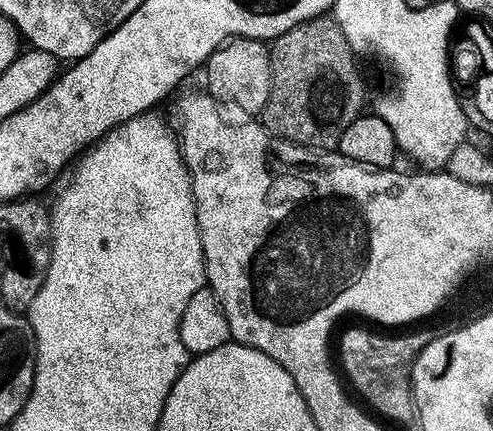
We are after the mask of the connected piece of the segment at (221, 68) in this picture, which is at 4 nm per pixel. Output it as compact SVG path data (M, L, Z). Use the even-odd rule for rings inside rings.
M231 38L212 52L204 67L205 74L205 89L219 103L227 102L228 105L243 110L246 116L261 115L268 104L272 88L270 46L261 38Z

